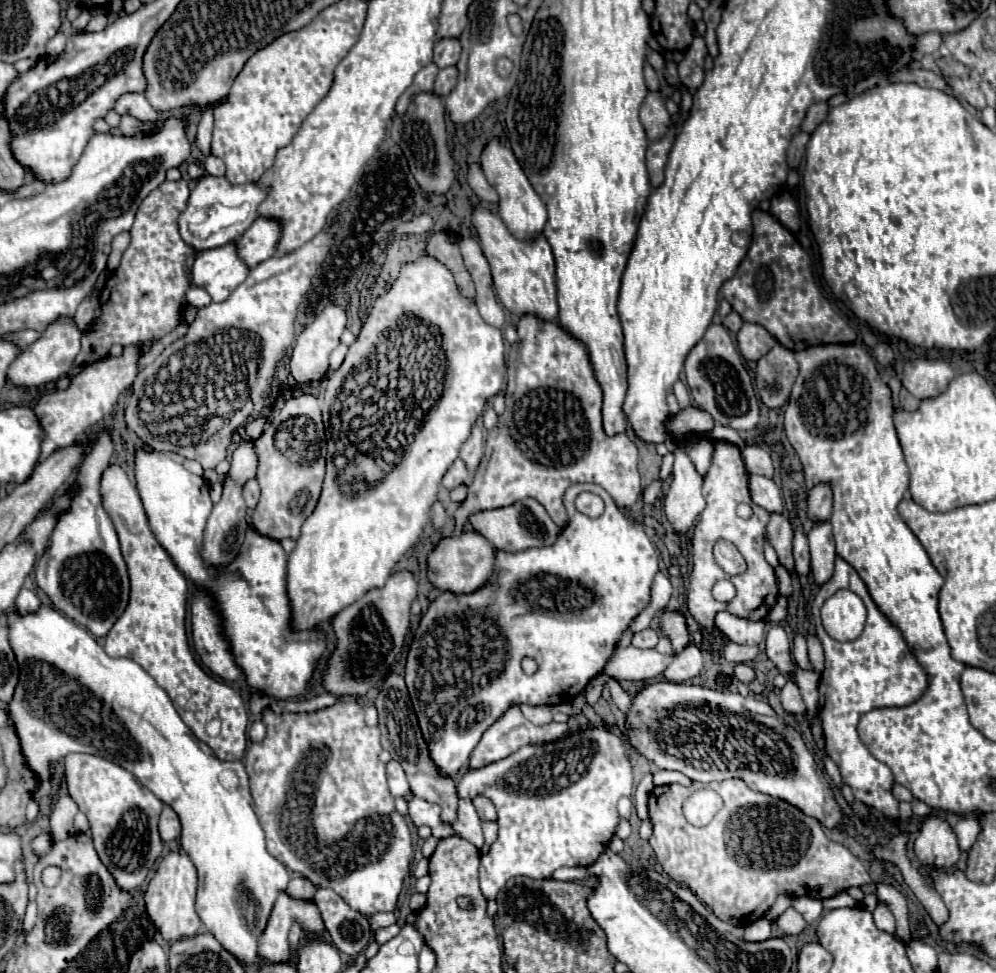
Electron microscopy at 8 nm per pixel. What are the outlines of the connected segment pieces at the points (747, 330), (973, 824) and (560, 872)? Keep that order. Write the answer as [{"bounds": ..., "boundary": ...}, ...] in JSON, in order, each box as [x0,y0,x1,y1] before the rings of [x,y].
[{"bounds":[736,323,776,361],"boundary":[[[744,323],[736,339],[738,339],[738,349],[746,361],[758,361],[776,345],[774,337],[770,337],[766,329],[754,323]]]},{"bounds":[954,817,980,851],"boundary":[[[964,817],[954,825],[954,831],[958,833],[960,849],[966,851],[976,843],[976,837],[980,833],[980,821],[976,817]]]},{"bounds":[552,867,586,881],"boundary":[[[560,867],[552,873],[552,877],[558,881],[584,881],[586,871],[584,867]]]}]

